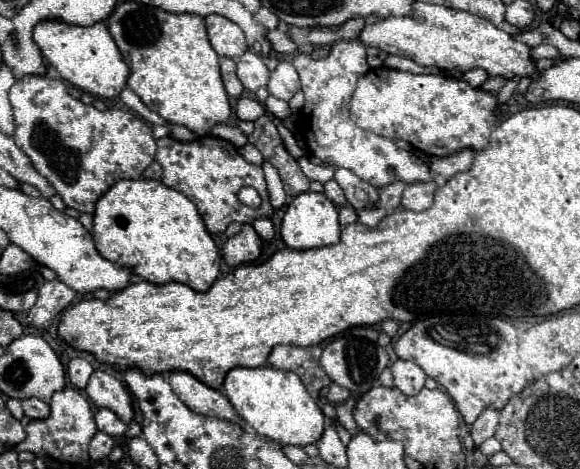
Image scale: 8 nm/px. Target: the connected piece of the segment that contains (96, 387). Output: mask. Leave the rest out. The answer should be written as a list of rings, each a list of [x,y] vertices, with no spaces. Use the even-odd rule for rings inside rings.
[[[94,370],[88,386],[86,386],[88,398],[102,408],[110,408],[122,422],[130,424],[134,418],[134,408],[132,408],[132,398],[126,390],[126,386],[114,378],[106,370]]]

